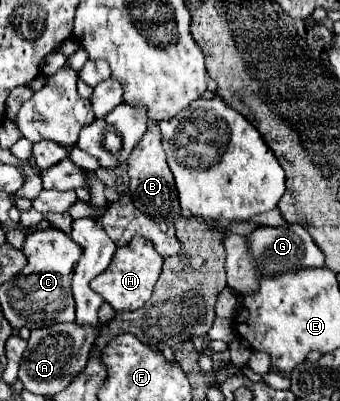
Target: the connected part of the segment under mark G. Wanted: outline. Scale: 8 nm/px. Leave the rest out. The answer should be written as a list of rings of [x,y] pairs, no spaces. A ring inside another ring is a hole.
[[[282,224],[282,226],[262,226],[254,234],[248,236],[252,244],[252,254],[258,258],[256,272],[270,274],[270,272],[290,272],[300,268],[318,268],[324,266],[324,254],[300,224]]]

